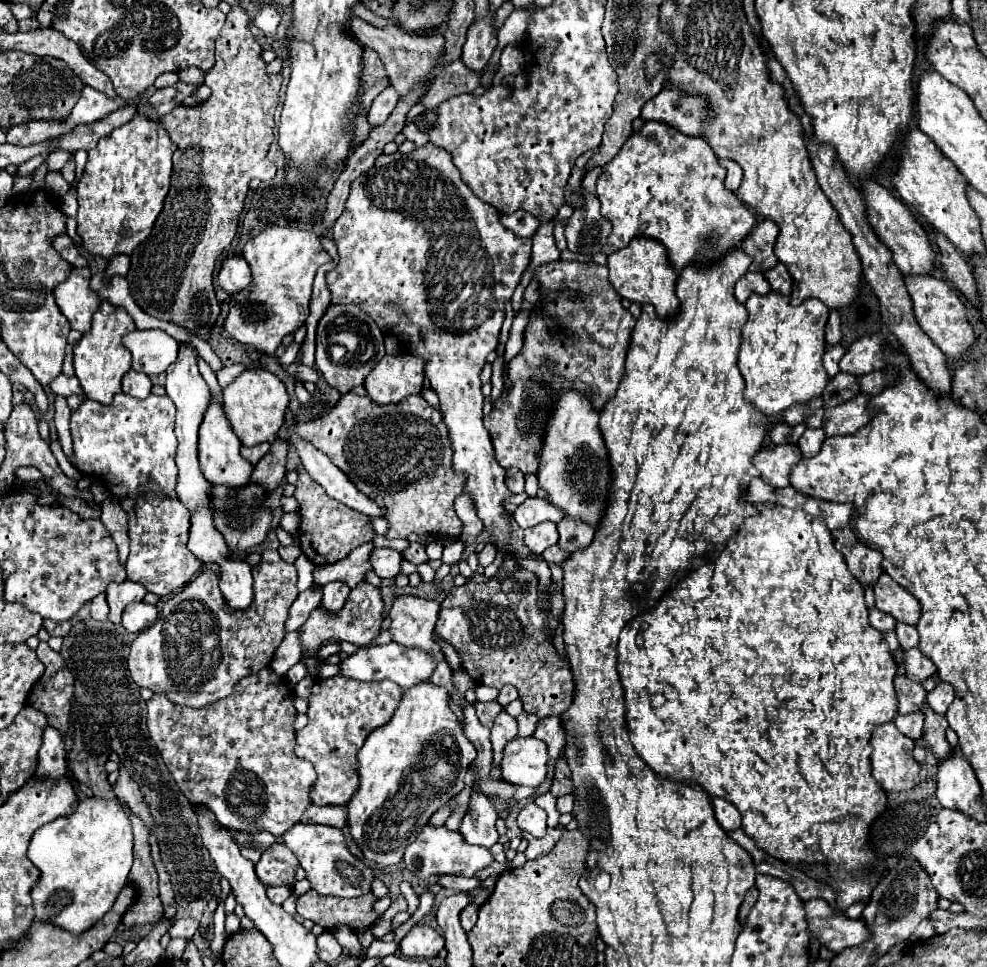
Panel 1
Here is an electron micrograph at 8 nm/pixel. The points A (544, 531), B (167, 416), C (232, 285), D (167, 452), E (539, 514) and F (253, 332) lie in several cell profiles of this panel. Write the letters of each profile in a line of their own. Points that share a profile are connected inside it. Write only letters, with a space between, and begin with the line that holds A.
A
B D
C
E
F

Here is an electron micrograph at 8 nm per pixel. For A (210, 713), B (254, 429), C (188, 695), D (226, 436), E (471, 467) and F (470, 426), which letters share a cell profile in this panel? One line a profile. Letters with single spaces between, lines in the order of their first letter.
A
B
C
D
E F

